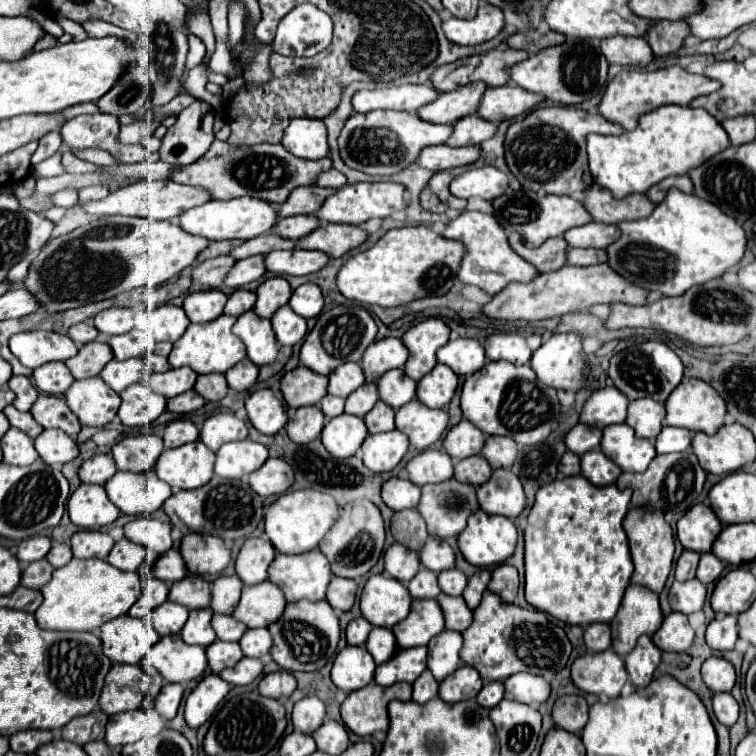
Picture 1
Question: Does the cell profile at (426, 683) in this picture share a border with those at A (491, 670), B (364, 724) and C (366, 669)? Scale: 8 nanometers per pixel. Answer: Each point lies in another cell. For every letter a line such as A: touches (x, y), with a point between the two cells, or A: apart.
A: apart
B: touches (411, 691)
C: apart

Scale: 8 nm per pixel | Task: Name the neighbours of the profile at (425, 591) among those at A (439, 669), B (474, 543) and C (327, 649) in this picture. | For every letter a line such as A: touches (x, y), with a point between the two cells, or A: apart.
A: apart
B: apart
C: apart

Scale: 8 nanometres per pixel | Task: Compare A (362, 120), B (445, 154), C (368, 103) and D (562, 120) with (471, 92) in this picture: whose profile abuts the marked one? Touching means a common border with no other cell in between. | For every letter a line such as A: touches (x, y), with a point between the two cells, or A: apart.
A: touches (430, 121)
B: apart
C: touches (427, 102)
D: apart

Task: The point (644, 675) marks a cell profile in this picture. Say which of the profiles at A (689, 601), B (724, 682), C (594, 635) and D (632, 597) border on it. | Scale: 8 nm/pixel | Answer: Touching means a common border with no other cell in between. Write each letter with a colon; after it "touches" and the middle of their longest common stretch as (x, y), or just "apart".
A: apart
B: apart
C: apart
D: touches (636, 643)

